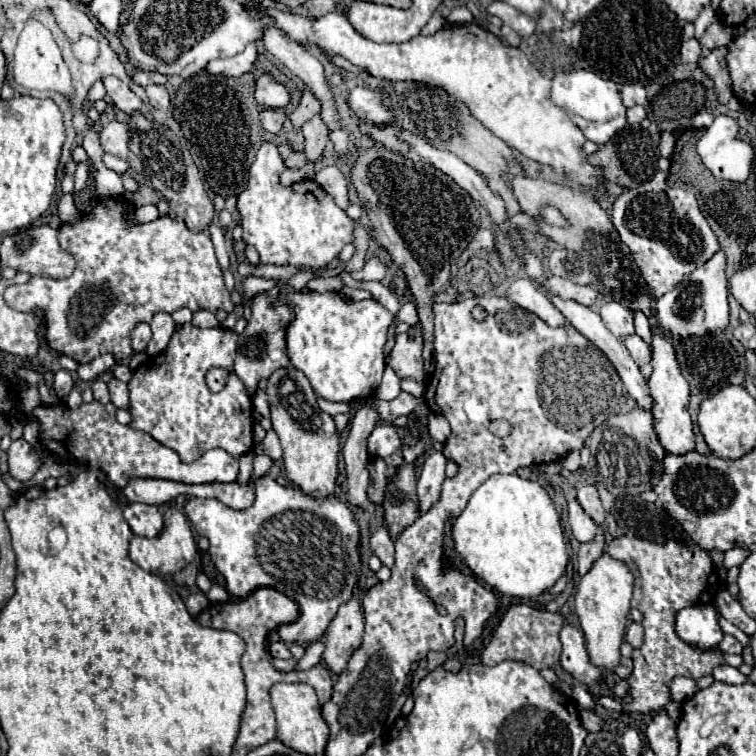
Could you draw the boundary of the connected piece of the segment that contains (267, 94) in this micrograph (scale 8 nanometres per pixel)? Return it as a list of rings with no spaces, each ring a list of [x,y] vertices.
[[[261,76],[257,80],[255,98],[263,108],[283,108],[289,104],[289,92],[271,76]]]

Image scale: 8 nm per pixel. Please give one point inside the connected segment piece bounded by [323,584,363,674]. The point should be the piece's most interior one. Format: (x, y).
(344, 634)

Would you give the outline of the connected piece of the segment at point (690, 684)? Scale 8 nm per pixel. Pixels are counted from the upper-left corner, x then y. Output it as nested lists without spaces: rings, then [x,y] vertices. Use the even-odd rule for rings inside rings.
[[[677,676],[677,678],[671,682],[671,700],[683,702],[683,700],[689,700],[695,692],[697,692],[697,684],[695,684],[695,680],[691,680],[691,678]]]

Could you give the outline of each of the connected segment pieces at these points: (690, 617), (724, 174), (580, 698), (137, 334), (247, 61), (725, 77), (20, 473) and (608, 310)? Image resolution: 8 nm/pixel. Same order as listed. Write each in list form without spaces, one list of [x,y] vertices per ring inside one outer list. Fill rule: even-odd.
[[[713,604],[679,610],[675,614],[675,632],[683,642],[697,648],[715,648],[723,638],[719,616]]]
[[[717,116],[697,142],[697,152],[715,178],[745,182],[751,174],[753,148],[739,140],[737,132],[733,116]]]
[[[577,682],[573,686],[575,686],[573,688],[573,700],[577,702],[579,710],[591,710],[591,712],[595,712],[595,702],[593,702],[591,694],[581,684],[577,684]]]
[[[137,324],[135,330],[131,332],[131,346],[133,346],[133,350],[135,352],[145,352],[149,340],[151,340],[149,324]]]
[[[251,42],[241,54],[233,56],[233,58],[219,58],[209,62],[209,66],[205,68],[209,74],[223,74],[223,76],[241,76],[245,72],[249,72],[253,68],[253,62],[257,58],[257,48]]]
[[[721,46],[721,48],[715,48],[709,56],[703,56],[699,60],[699,68],[715,80],[715,88],[731,88],[725,56],[727,56],[727,46]]]
[[[23,438],[15,440],[7,454],[9,454],[9,474],[19,482],[31,480],[35,472],[41,468],[41,458],[37,450]]]
[[[605,302],[599,306],[599,314],[601,314],[601,320],[605,322],[605,326],[617,336],[617,338],[625,338],[629,334],[635,332],[633,328],[633,314],[621,306],[619,302]]]

